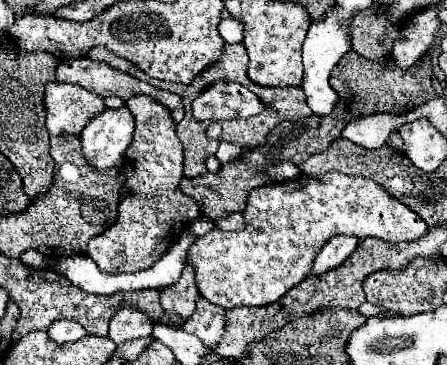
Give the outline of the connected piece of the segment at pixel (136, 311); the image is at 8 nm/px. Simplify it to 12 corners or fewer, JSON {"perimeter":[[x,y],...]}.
{"perimeter":[[124,304],[110,318],[108,336],[120,346],[150,336],[154,322]]}

